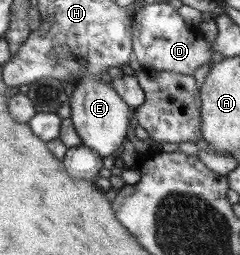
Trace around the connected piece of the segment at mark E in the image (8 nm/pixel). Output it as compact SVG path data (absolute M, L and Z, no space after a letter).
M81 78L74 88L75 91L69 99L72 107L70 118L77 135L82 139L83 146L95 151L102 159L109 157L125 141L127 127L132 119L129 107L123 98L119 97L119 93L115 92L114 87L99 78Z

